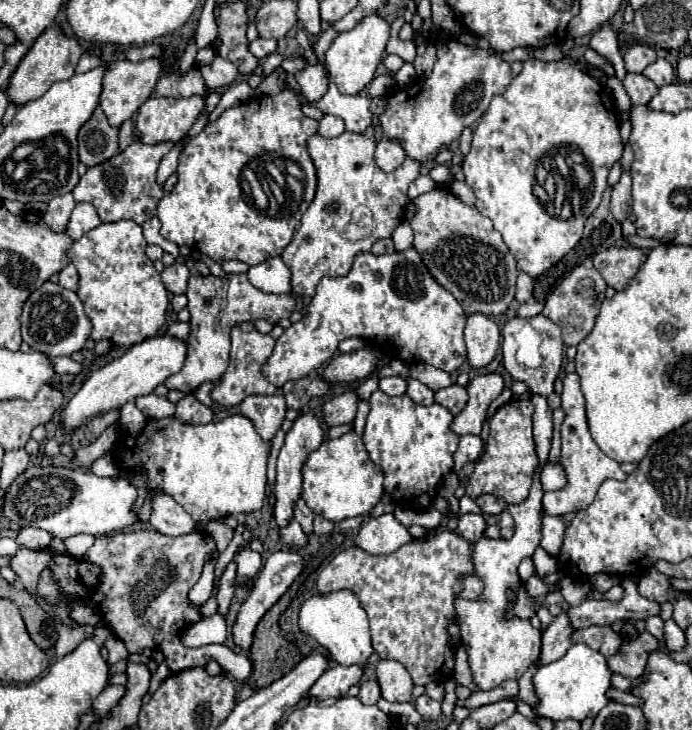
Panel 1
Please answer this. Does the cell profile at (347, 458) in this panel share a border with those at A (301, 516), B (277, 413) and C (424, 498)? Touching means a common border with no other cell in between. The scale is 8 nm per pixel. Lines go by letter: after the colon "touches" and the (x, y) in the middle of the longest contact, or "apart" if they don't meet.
A: touches (308, 505)
B: apart
C: touches (374, 463)

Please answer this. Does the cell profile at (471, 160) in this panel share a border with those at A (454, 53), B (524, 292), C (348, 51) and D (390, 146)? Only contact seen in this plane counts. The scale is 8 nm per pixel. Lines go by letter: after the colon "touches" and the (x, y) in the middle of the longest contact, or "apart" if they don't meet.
A: touches (490, 102)
B: touches (527, 274)
C: apart
D: apart

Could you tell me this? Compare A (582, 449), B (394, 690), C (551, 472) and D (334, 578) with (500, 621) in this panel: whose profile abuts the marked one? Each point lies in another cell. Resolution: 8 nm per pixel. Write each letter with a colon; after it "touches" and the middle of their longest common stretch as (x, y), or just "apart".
A: touches (541, 501)
B: apart
C: touches (539, 477)
D: touches (471, 574)

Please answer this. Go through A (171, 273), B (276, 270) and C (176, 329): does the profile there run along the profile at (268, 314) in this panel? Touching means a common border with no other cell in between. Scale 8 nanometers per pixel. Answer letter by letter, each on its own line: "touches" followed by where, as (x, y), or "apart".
A: touches (187, 284)
B: touches (262, 289)
C: touches (189, 330)

